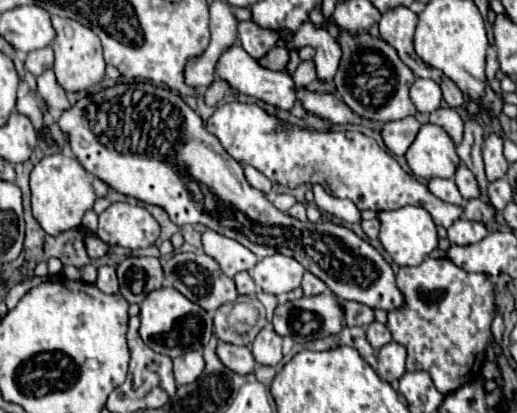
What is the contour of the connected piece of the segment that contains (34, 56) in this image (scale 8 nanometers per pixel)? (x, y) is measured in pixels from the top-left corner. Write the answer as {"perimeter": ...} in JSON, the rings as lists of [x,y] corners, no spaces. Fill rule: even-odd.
{"perimeter":[[[51,47],[31,51],[25,59],[25,69],[33,73],[35,77],[39,77],[45,69],[51,69],[51,67],[53,67],[53,49]]]}

